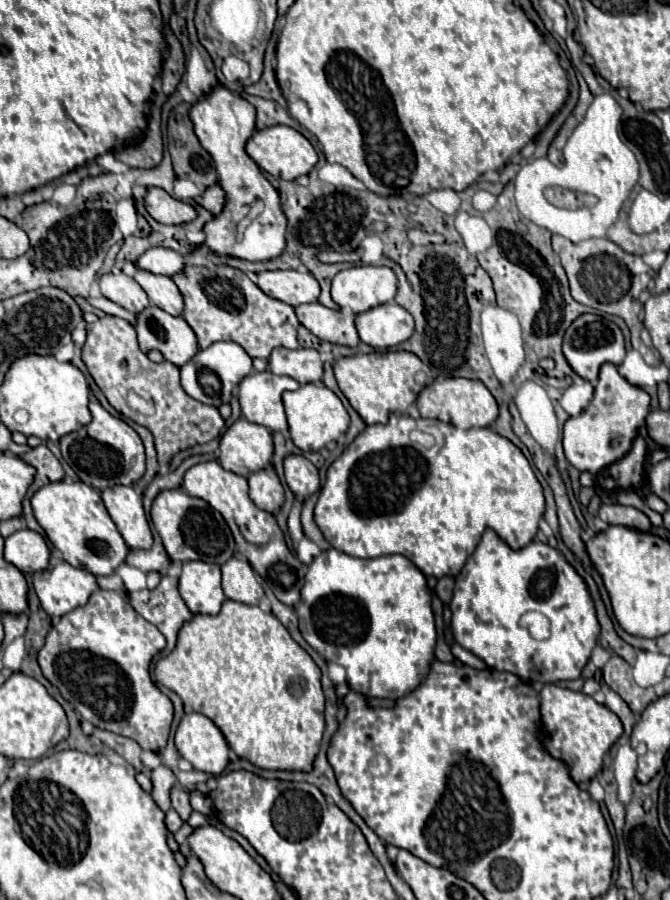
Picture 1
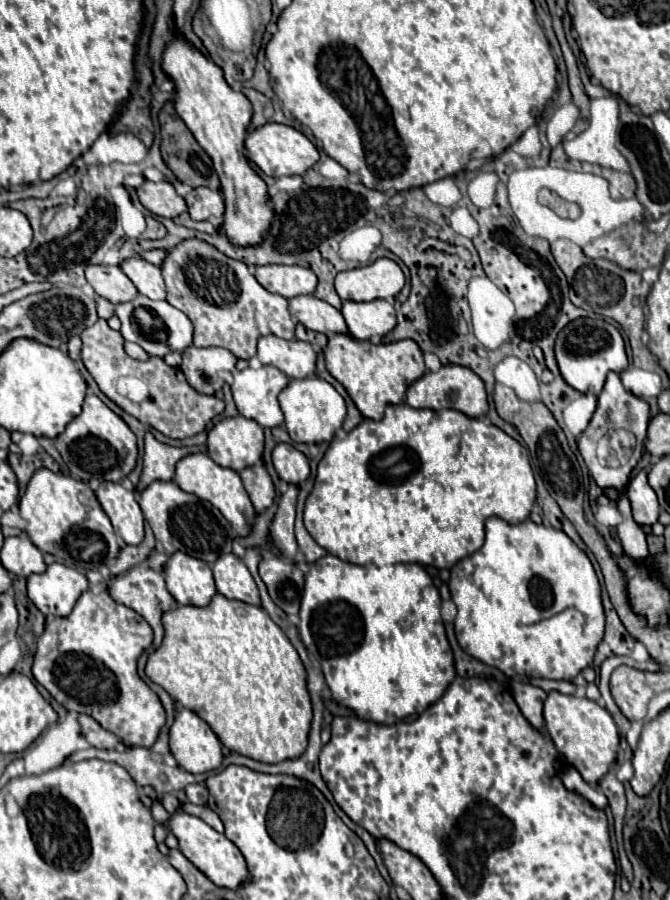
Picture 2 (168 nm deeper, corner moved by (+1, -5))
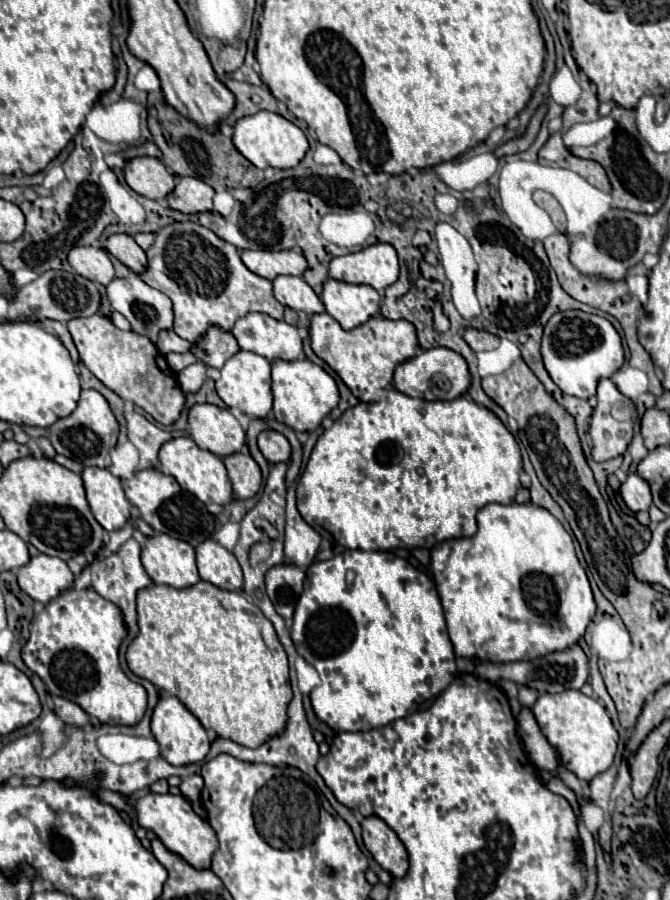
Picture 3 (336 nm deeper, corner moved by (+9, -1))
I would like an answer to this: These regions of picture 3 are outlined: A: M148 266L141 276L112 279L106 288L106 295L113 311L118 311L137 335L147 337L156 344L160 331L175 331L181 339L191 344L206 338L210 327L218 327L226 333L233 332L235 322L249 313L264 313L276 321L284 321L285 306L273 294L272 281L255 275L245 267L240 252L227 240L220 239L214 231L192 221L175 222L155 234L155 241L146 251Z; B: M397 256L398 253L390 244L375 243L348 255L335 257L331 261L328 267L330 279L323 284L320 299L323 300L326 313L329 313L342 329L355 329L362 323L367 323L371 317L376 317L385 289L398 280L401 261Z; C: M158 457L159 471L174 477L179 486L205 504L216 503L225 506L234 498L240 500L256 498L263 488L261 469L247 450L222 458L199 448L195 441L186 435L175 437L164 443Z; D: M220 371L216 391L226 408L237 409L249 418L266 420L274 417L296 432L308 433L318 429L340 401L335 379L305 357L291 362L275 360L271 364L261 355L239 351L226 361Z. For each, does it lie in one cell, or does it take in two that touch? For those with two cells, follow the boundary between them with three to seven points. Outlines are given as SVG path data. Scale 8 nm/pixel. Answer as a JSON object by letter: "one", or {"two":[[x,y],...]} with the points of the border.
{"A":{"two":[[140,276],[144,282],[160,290],[170,300],[173,312],[172,329]]},"B":{"two":[[330,278],[351,284],[368,284],[382,297]]},"C":{"two":[[223,458],[222,461],[231,483],[234,497]]},"D":{"two":[[272,364],[270,374],[271,416]]}}

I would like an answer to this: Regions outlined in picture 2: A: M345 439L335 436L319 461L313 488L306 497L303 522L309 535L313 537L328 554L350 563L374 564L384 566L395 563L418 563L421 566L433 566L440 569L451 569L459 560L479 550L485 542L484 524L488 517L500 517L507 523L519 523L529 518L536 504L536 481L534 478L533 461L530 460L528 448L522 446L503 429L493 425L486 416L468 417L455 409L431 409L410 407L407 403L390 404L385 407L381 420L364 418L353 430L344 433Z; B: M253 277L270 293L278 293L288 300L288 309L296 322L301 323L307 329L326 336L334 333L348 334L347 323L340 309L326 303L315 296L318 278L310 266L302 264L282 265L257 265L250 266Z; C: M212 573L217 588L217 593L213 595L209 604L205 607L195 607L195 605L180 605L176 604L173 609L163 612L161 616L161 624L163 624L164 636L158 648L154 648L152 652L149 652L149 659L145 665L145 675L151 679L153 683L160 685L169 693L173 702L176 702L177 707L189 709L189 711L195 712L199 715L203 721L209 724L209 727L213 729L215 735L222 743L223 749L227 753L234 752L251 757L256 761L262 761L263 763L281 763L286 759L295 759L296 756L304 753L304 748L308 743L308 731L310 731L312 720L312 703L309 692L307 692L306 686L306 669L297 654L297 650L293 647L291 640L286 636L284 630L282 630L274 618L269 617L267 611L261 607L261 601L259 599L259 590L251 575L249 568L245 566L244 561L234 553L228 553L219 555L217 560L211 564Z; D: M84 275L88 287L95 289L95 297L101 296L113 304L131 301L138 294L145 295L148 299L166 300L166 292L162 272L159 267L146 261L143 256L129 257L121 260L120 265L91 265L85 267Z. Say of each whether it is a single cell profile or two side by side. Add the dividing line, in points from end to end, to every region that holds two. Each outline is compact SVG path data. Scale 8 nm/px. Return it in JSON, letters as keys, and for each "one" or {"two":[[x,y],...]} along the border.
{"A":"one","B":{"two":[[314,294],[297,294],[287,299]]},"C":{"two":[[218,592],[228,598],[243,600],[260,606]]},"D":{"two":[[117,266],[132,282],[138,293]]}}

